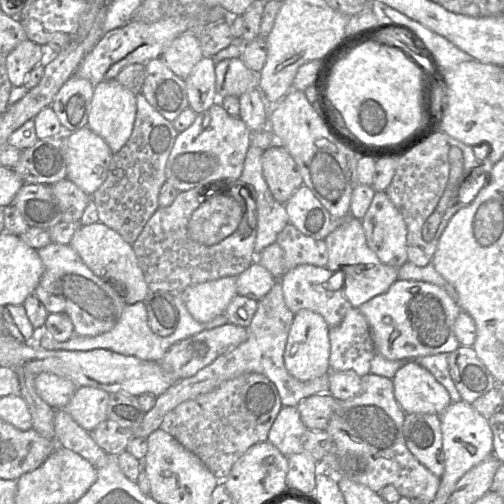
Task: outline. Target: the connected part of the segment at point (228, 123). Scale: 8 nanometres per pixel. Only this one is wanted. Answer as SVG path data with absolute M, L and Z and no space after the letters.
M216 102L205 112L197 114L189 128L178 133L166 163L166 179L180 192L215 180L239 179L250 147L251 133L240 117L231 117L220 102Z

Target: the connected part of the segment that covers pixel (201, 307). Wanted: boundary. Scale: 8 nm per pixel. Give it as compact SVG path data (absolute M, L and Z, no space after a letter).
M227 276L193 285L179 294L195 320L208 322L224 314L231 299L237 295L236 277Z

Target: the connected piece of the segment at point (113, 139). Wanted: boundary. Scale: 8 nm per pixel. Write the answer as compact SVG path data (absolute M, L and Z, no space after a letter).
M116 79L100 82L94 87L87 126L102 137L116 154L128 141L137 112L136 94L121 85Z

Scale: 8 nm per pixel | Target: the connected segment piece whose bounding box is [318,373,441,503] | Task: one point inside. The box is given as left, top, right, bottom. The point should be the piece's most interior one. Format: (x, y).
(367, 430)

